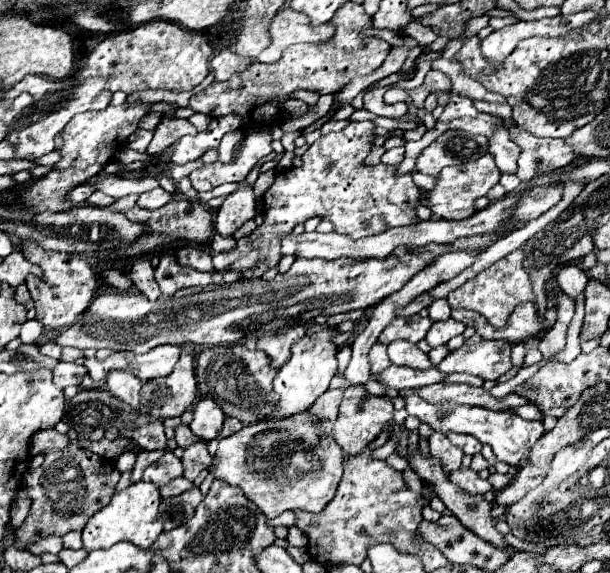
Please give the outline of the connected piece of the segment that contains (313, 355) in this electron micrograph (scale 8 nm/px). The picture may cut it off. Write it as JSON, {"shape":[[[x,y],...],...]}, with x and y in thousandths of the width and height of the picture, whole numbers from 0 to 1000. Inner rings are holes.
{"shape":[[[541,569],[511,586],[498,586],[489,600],[479,604],[479,625],[459,642],[456,656],[449,660],[449,684],[459,688],[459,702],[452,705],[452,716],[446,719],[446,726],[439,726],[436,733],[446,733],[446,729],[459,733],[459,729],[492,723],[492,719],[505,716],[525,688],[531,688],[538,681],[541,663],[554,649],[554,632],[551,632],[554,604],[544,597],[548,586],[554,586],[554,583],[557,579]]]}

